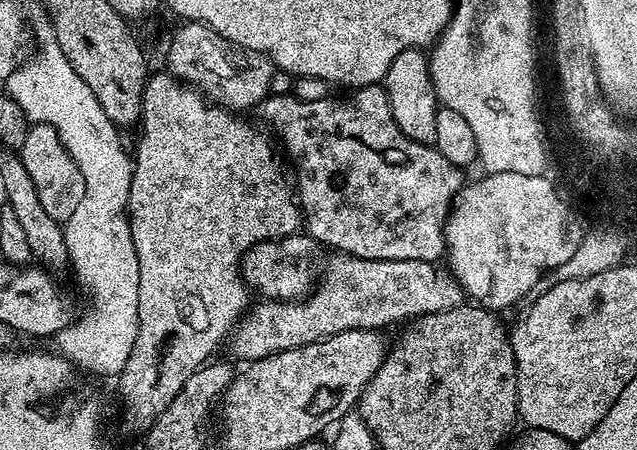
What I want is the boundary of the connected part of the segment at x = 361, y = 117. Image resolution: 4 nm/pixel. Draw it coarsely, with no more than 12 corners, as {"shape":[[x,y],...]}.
{"shape":[[382,85],[257,113],[306,233],[438,263],[464,171]]}

